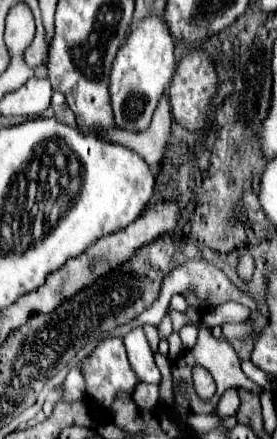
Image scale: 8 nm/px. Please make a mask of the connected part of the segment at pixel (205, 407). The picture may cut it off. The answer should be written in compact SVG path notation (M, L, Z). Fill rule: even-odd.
M204 324L200 326L200 334L198 334L196 346L194 346L192 350L188 350L188 352L182 352L182 354L172 362L172 388L174 388L174 392L176 392L176 388L178 388L180 384L186 386L188 406L190 406L190 411L194 414L214 414L220 396L222 396L228 388L234 388L236 384L246 384L246 388L250 388L250 390L254 390L256 394L260 394L260 386L254 384L250 378L244 376L244 372L242 372L242 368L240 368L240 358L236 356L234 348L232 348L226 340L216 340L216 338L210 334L210 328L206 328ZM194 366L206 368L206 370L212 374L214 382L216 382L216 394L214 394L214 398L212 398L210 402L202 402L202 400L196 396L194 388L192 388L192 376L190 376L190 374L192 374L192 368L194 368Z

